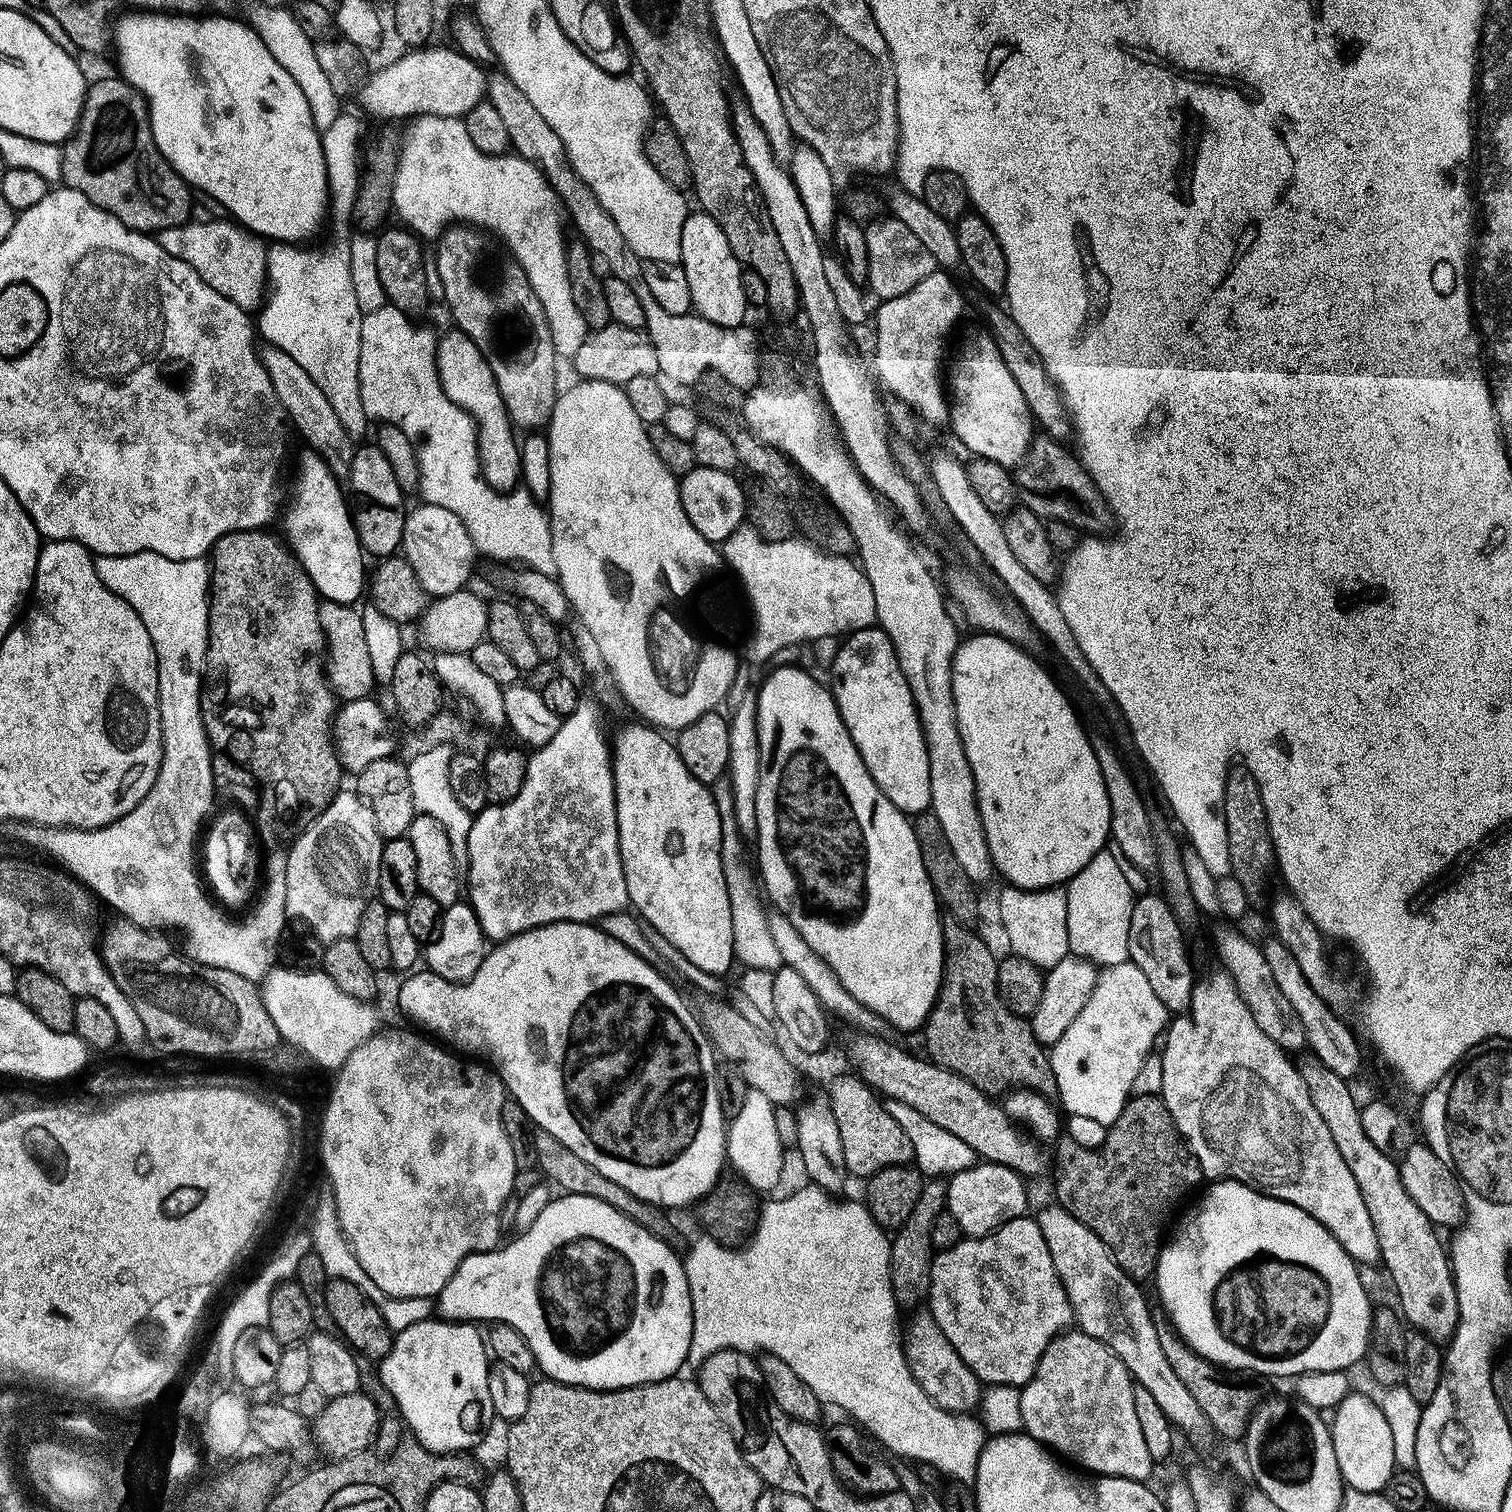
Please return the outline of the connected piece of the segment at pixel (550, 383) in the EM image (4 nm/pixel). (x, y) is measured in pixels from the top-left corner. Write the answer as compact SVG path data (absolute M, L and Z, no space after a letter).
M457 222L445 228L435 241L434 247L436 247L436 272L434 268L434 276L435 279L436 276L440 279L440 288L444 291L444 300L448 303L449 310L452 311L453 322L456 323L453 325L455 325L459 331L464 332L469 336L469 338L471 338L475 344L484 351L485 356L491 358L490 363L492 366L492 373L498 382L498 390L502 394L502 402L506 406L508 417L512 419L512 423L517 429L543 429L550 421L552 421L552 411L556 405L556 397L558 395L558 387L556 388L556 363L558 363L558 357L556 355L556 347L552 341L552 335L550 334L550 326L546 322L546 314L542 310L542 304L538 302L538 298L534 294L530 282L526 278L522 266L512 257L511 252L501 247L501 245L497 243L497 241L493 239L485 229L469 226L464 222Z

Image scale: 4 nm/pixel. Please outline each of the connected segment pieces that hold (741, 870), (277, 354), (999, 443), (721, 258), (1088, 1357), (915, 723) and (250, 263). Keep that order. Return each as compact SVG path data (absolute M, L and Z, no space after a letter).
M722 806L719 810L719 818L722 822L722 854L723 877L726 878L727 896L731 902L731 933L734 934L735 959L746 968L754 968L763 972L775 973L783 967L778 946L770 936L767 913L762 908L758 896L758 884L752 869L746 862L744 847L745 841L739 834L735 818L735 810L731 806Z
M264 346L259 349L262 366L266 366L266 374L270 374L270 382L274 386L274 394L282 402L285 413L290 421L291 427L296 428L304 435L304 440L311 451L317 452L330 466L330 470L338 478L347 477L352 462L354 451L353 437L338 422L338 414L334 414L334 406L330 406L330 398L322 394L318 382L286 354L286 350L278 350L271 346Z
M987 330L979 331L965 338L952 364L952 373L946 376L950 389L950 429L968 454L990 459L1012 470L1021 464L1032 446L1032 411L1026 406L1026 398L1022 398L1022 390L1018 390L1018 382L1014 382L1010 370L1006 370L994 338Z
M692 210L684 219L679 264L686 270L695 315L723 328L739 328L745 323L744 315L750 312L750 305L746 302L746 294L742 294L742 265L734 250L730 250L722 226L718 226L710 214Z
M1079 1330L1061 1332L1052 1339L1050 1346L1046 1346L1038 1362L1038 1370L1034 1370L1034 1378L1030 1378L1030 1382L1019 1389L1023 1431L1053 1453L1061 1457L1064 1455L1065 1461L1073 1460L1081 1464L1085 1473L1147 1481L1154 1463L1146 1450L1141 1424L1134 1410L1134 1388L1132 1375L1124 1363L1107 1346L1098 1342L1098 1338L1090 1338L1090 1334Z
M873 626L851 633L851 635L849 635L843 643L844 642L845 644L837 650L836 657L832 660L832 684L830 683L830 691L832 697L836 700L838 710L842 714L842 722L846 726L846 730L850 734L850 738L854 742L854 746L858 750L858 754L862 758L862 762L866 766L866 770L870 770L870 774L874 778L876 785L882 790L882 794L886 794L886 798L890 798L890 802L894 802L894 806L897 810L899 810L899 812L903 812L905 814L919 814L921 812L929 811L930 762L928 761L928 755L926 754L926 742L924 741L924 735L922 734L920 719L916 713L916 703L910 694L910 686L906 682L906 674L902 674L902 666L898 662L896 651L890 642L890 638L881 628L879 628L879 626Z
M223 219L200 220L197 224L189 222L162 230L158 234L160 245L166 254L174 254L174 258L186 262L222 298L230 298L230 302L245 310L259 309L266 296L268 274L269 253L264 252L265 241L231 219Z

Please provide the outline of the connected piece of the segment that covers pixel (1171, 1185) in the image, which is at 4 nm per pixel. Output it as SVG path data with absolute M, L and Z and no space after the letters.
M1133 1095L1125 1104L1119 1118L1107 1125L1107 1130L1106 1138L1097 1148L1087 1148L1067 1138L1061 1139L1055 1145L1055 1203L1074 1214L1074 1218L1078 1218L1082 1226L1089 1228L1101 1240L1114 1262L1118 1262L1118 1266L1131 1280L1151 1281L1156 1274L1160 1249L1166 1240L1164 1227L1167 1226L1172 1211L1183 1202L1184 1195L1202 1180L1200 1163L1188 1148L1184 1137L1176 1128L1170 1110L1166 1110L1159 1095Z

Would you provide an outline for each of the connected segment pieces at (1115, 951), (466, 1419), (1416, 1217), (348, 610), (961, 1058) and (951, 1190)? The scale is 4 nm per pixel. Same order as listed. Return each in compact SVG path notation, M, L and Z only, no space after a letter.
M1105 848L1066 886L1069 953L1102 968L1127 963L1130 958L1130 917L1136 894L1121 865L1121 859Z
M429 1318L410 1326L410 1330L395 1333L392 1349L379 1361L382 1382L394 1396L402 1420L408 1423L407 1431L432 1452L468 1452L484 1436L488 1423L494 1420L487 1376L490 1353L485 1337L472 1322Z
M1307 1058L1308 1060L1299 1061L1298 1067L1302 1074L1302 1082L1306 1082L1306 1090L1310 1090L1310 1098L1314 1102L1314 1106L1318 1106L1318 1114L1322 1114L1322 1122L1326 1122L1326 1126L1330 1126L1330 1134L1334 1138L1334 1146L1338 1146L1338 1154L1342 1154L1343 1161L1346 1166L1350 1168L1350 1174L1354 1174L1354 1182L1358 1182L1358 1190L1362 1194L1362 1202L1366 1202L1366 1211L1370 1214L1370 1222L1374 1222L1374 1234L1378 1234L1378 1246L1380 1247L1380 1260L1382 1264L1388 1267L1388 1276L1392 1279L1392 1284L1396 1287L1396 1292L1400 1295L1400 1304L1398 1303L1399 1311L1402 1313L1403 1319L1415 1331L1422 1332L1429 1337L1432 1341L1440 1346L1447 1345L1451 1340L1454 1330L1458 1326L1458 1294L1456 1293L1456 1278L1452 1275L1452 1266L1450 1263L1449 1253L1446 1251L1446 1244L1440 1241L1441 1233L1430 1222L1430 1218L1426 1218L1426 1214L1422 1214L1422 1210L1418 1210L1418 1202L1414 1202L1408 1194L1406 1188L1402 1186L1400 1178L1400 1169L1395 1159L1391 1160L1391 1155L1388 1152L1378 1150L1378 1146L1374 1146L1374 1142L1370 1142L1370 1138L1366 1138L1366 1132L1362 1130L1362 1122L1360 1121L1360 1108L1356 1100L1352 1097L1352 1092L1349 1081L1343 1080L1338 1074L1334 1074L1334 1070L1330 1070L1325 1064L1321 1064L1315 1058Z
M324 600L320 604L319 618L326 649L324 669L335 697L341 701L367 699L375 691L377 682L365 639L361 611L353 605Z
M948 918L943 921L944 983L941 984L935 1008L923 1025L924 1044L928 1047L927 1059L941 1068L949 1068L954 1074L966 1078L978 1090L996 1098L1013 1090L1041 1092L1052 1098L1057 1095L1056 1079L1049 1053L1038 1042L1031 1023L1025 1017L1015 1016L1004 1004L997 988L999 959L973 929Z
M977 1162L971 1168L954 1173L947 1181L946 1211L958 1218L958 1226L965 1237L985 1236L1029 1211L1028 1192L1024 1184L1025 1181L1013 1168Z

